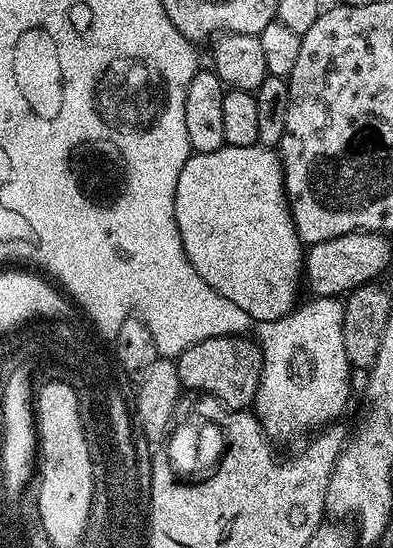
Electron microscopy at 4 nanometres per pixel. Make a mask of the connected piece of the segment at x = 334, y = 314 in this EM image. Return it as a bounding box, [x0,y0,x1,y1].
[252,297,352,441]

